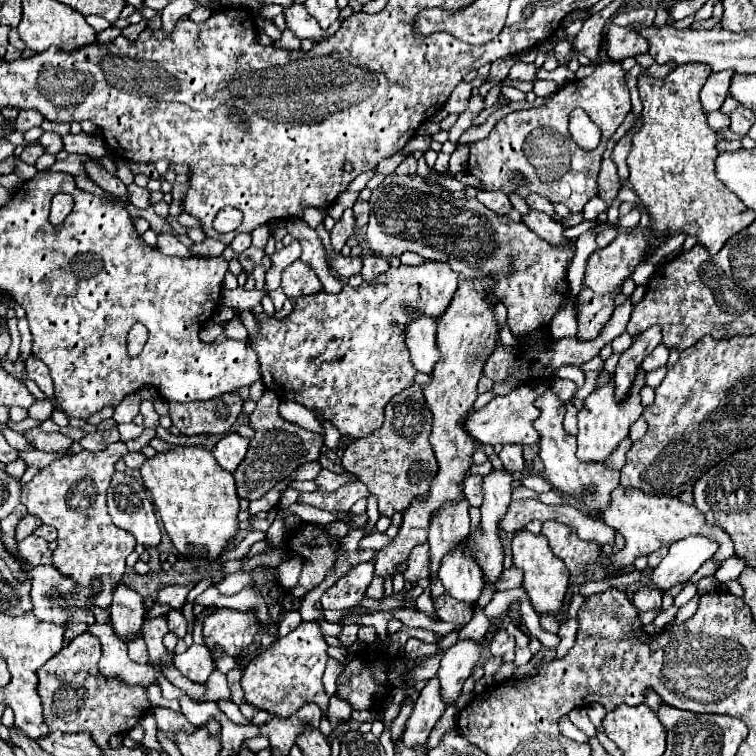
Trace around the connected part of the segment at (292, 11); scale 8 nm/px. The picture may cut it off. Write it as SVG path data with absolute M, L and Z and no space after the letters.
M295 4L295 8L283 8L283 14L285 14L285 20L287 20L287 28L299 36L299 38L311 38L315 42L327 38L327 36L333 36L339 28L339 22L335 22L327 32L319 28L317 20L313 20L307 12L305 12L305 6L303 4Z

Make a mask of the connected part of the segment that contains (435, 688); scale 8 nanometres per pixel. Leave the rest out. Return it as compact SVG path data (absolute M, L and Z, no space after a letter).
M431 678L427 686L421 690L419 698L415 700L413 712L407 720L407 728L403 734L403 744L407 748L415 748L427 742L431 730L439 722L439 718L445 712L445 704L441 700L441 690L437 678Z

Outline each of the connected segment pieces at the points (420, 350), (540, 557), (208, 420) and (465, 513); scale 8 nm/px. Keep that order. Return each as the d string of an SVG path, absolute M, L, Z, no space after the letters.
M413 318L413 324L407 326L405 342L411 352L413 366L429 376L433 372L435 362L439 360L439 350L435 344L435 320Z
M521 530L513 536L513 564L523 570L523 586L539 614L559 614L563 606L565 592L569 588L569 570L561 560L549 550L549 544L543 534L531 534Z
M227 392L205 402L169 404L169 416L173 424L185 436L197 434L227 434L243 408L243 400L237 392Z
M465 498L457 504L445 504L445 508L433 516L433 524L429 524L431 572L439 570L441 558L469 536L469 532L469 504Z

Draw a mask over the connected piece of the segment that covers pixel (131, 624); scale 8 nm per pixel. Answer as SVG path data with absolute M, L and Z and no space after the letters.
M117 584L113 588L113 602L111 602L111 626L119 638L133 636L141 630L145 618L145 598L139 596L125 584Z

